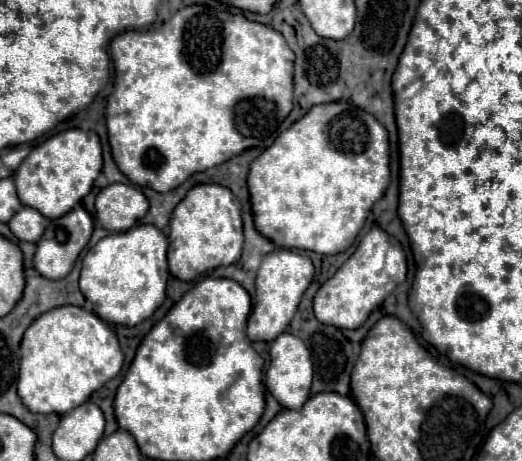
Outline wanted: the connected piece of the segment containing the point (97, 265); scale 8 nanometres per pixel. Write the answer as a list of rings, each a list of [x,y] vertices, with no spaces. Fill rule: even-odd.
[[[138,225],[124,233],[112,233],[100,239],[82,259],[82,273],[80,273],[80,291],[90,301],[92,311],[102,317],[106,323],[118,325],[138,325],[148,319],[166,299],[168,281],[168,251],[169,241],[166,235],[156,229],[154,225]]]

